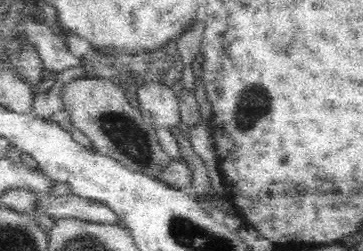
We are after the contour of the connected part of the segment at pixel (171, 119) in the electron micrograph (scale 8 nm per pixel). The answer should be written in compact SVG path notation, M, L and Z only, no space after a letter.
M139 81L138 102L149 112L155 126L170 130L181 122L178 98L171 86L161 81Z

